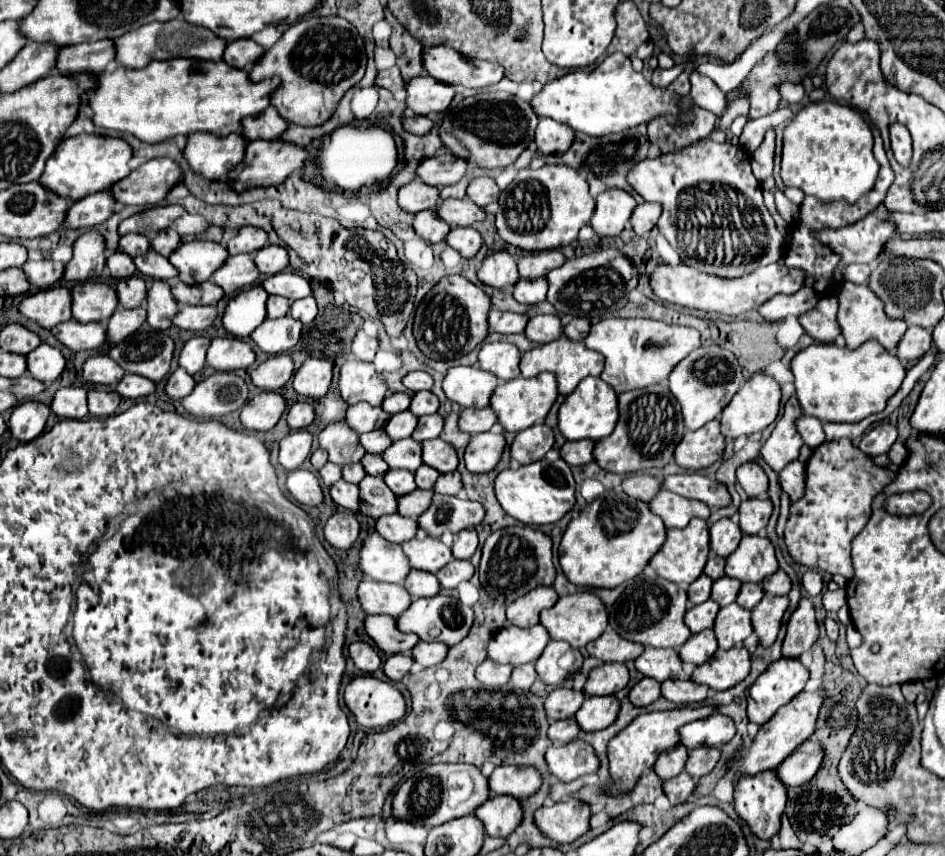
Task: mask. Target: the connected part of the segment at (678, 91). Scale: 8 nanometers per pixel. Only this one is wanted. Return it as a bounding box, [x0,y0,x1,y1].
[530,52,694,136]

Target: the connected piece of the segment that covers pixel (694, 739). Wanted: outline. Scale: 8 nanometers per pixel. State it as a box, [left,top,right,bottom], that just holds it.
[678,712,736,750]

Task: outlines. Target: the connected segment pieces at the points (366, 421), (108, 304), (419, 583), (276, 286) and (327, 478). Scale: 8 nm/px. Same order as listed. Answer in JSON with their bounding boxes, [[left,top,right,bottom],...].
[[346,402,390,434],[70,282,118,324],[404,570,440,598],[260,272,312,300],[320,462,342,486]]

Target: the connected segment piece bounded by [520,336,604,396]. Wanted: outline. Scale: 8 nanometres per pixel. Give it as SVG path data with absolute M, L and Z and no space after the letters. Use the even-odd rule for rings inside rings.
M558 338L550 344L544 344L544 346L536 346L528 352L522 354L522 360L520 360L520 374L524 378L534 378L536 374L540 372L552 372L556 374L556 382L558 382L558 392L562 396L568 396L580 380L584 380L586 376L598 376L600 370L604 366L604 356L594 352L594 350L588 350L582 342L572 342L568 338Z

